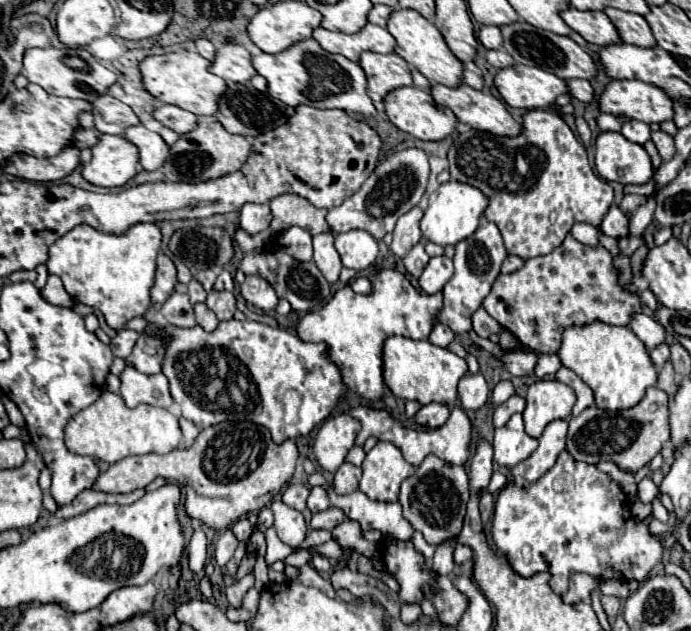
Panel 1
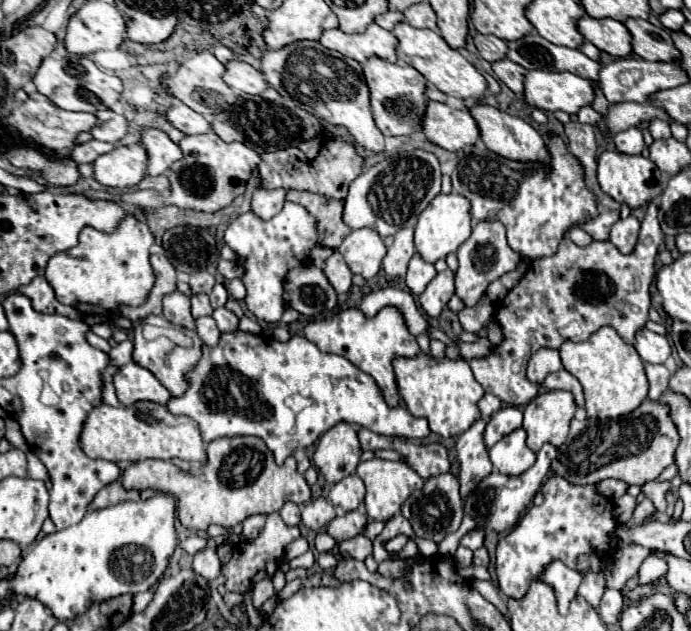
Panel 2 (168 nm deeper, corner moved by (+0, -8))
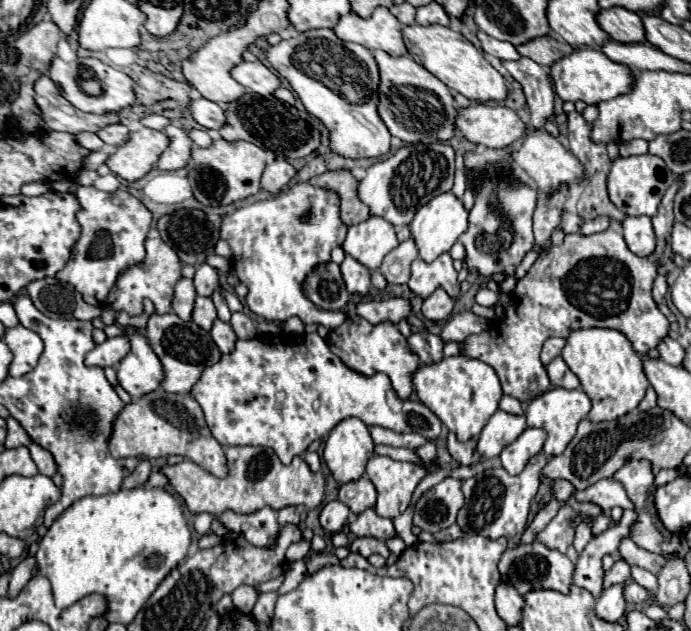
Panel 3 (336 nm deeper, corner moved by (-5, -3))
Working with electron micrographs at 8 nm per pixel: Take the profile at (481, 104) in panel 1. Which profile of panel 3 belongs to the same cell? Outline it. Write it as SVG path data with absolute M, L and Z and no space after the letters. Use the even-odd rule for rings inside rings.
M530 130L524 136L520 148L512 150L512 164L516 168L524 168L524 172L534 182L534 186L544 194L550 194L562 182L572 184L576 178L582 178L582 174L584 174L582 164L568 150L564 150L564 146L558 142L556 136L548 134L546 130Z

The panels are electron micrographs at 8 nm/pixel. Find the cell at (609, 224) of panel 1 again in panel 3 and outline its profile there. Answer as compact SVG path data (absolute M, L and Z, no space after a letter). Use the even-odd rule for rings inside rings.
M626 216L622 222L622 236L630 252L638 256L648 256L654 252L656 240L648 216Z

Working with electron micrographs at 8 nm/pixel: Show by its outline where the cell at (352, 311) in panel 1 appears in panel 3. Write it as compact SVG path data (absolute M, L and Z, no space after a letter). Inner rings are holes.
M352 316L346 318L346 322L330 330L328 334L328 346L330 350L348 364L348 368L358 370L360 374L374 374L374 372L384 372L388 374L392 388L400 396L400 400L406 400L412 394L412 372L416 370L416 364L420 364L418 356L408 348L406 338L400 334L396 324L392 322L382 322L382 324L366 324L364 318Z

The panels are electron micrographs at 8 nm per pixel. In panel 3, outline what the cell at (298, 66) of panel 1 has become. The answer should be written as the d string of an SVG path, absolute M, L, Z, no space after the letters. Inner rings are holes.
M308 30L266 50L272 68L288 80L306 110L330 130L330 146L346 158L378 158L390 150L390 132L376 112L378 66L370 50L340 42L332 30Z

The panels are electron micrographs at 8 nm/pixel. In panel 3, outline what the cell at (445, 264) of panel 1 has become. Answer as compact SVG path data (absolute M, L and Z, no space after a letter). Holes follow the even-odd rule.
M438 288L434 294L430 294L426 300L424 300L424 306L422 306L422 314L426 320L430 322L442 322L442 320L448 320L448 316L452 314L452 308L456 304L456 296L450 296L446 294L444 288Z

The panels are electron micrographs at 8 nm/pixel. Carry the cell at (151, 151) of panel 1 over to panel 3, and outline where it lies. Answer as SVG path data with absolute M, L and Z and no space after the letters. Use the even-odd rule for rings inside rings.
M170 124L166 126L164 134L168 136L170 144L168 148L162 152L160 160L158 160L158 168L160 170L178 170L178 168L184 168L190 160L190 148L192 148L192 140L190 136L186 134L186 130Z

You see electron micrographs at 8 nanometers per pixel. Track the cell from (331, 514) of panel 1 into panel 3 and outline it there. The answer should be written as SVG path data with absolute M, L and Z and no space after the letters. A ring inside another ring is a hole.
M372 508L360 512L354 522L348 522L348 528L354 536L372 536L378 540L386 540L394 536L394 524L388 518L376 516Z

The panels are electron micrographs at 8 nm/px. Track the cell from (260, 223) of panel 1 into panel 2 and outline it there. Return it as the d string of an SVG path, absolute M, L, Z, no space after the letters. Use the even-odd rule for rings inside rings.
M257 187L253 193L253 201L251 201L251 209L253 213L257 213L261 219L271 219L275 217L285 203L285 189L263 189Z

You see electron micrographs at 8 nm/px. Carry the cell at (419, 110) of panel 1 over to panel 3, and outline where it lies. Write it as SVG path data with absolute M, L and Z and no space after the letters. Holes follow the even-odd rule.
M474 102L456 112L456 132L472 144L486 148L504 148L520 140L526 132L518 114L504 106L488 106Z

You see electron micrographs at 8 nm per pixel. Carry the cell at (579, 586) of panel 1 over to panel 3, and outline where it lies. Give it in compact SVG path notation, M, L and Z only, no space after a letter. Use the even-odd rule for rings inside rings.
M540 542L524 544L524 546L516 546L512 550L506 550L498 562L502 582L514 584L520 594L528 594L530 590L536 590L536 588L550 588L550 590L558 590L562 594L568 594L570 586L574 582L572 580L574 568L576 568L574 562L566 554L562 554L560 550L554 550L554 548L548 548Z

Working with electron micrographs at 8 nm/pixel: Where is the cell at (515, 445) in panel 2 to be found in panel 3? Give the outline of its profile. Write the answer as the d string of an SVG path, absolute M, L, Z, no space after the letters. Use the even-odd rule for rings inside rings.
M526 428L512 444L508 444L500 458L502 458L502 466L510 472L510 474L520 474L524 470L524 466L528 464L528 460L532 456L536 456L544 444L546 436L542 428Z

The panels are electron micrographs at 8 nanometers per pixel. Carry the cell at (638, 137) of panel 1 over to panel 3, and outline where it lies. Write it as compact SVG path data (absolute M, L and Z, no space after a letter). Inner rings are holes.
M628 140L620 144L620 156L634 156L634 154L646 154L648 142L646 140Z

